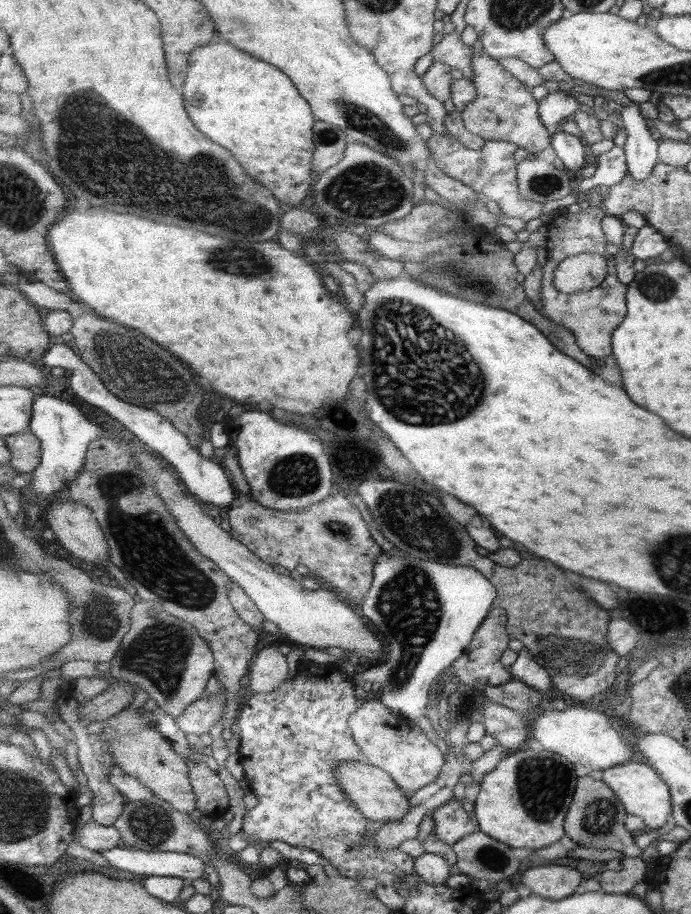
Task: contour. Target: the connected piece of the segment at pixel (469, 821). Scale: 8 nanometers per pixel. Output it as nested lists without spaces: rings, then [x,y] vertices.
[[[454,798],[435,809],[434,821],[437,837],[445,843],[455,844],[467,834],[479,832],[480,824],[473,814],[469,814],[463,805]]]

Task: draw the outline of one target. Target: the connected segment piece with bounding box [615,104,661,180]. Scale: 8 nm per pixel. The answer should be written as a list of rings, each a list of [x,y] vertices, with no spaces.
[[[637,104],[625,105],[615,108],[616,118],[621,120],[622,126],[626,131],[623,150],[626,153],[626,163],[628,174],[635,180],[647,180],[651,176],[655,165],[660,161],[660,142],[655,140],[649,132],[647,120],[641,114],[641,108]]]

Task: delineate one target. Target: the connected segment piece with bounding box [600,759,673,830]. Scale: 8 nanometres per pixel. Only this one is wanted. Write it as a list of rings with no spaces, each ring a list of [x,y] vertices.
[[[640,759],[631,760],[602,770],[601,774],[600,779],[612,787],[612,790],[624,803],[628,814],[641,816],[653,830],[673,824],[673,803],[669,785],[652,766],[641,762]]]

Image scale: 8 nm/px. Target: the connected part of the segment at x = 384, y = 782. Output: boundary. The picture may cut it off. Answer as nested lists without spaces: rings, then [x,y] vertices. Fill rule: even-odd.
[[[343,761],[336,766],[338,783],[345,794],[355,803],[355,806],[371,820],[371,822],[393,822],[402,819],[410,811],[410,799],[405,791],[398,786],[393,777],[383,768],[373,766],[363,761]]]

